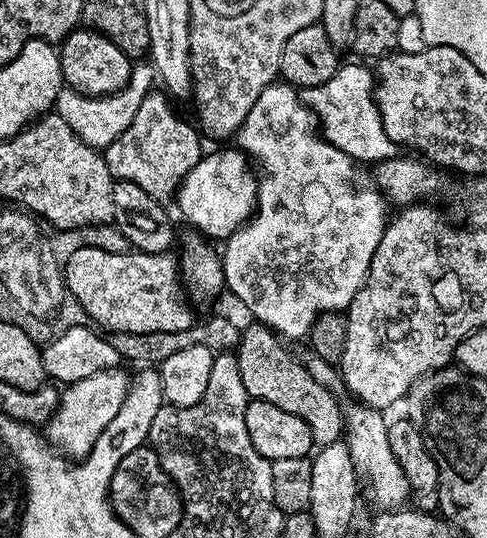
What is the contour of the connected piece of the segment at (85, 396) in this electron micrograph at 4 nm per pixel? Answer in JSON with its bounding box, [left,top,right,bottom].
[46,367,130,459]

